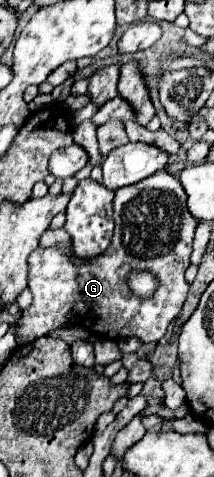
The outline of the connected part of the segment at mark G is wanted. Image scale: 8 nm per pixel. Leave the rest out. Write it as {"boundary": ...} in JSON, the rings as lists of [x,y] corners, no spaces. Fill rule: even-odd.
{"boundary":[[[162,170],[146,180],[140,180],[138,184],[132,184],[130,188],[120,188],[114,196],[114,224],[116,228],[110,248],[104,254],[86,260],[82,266],[74,264],[72,250],[62,250],[58,246],[38,246],[30,254],[28,288],[32,290],[34,302],[30,308],[22,310],[22,320],[18,318],[16,322],[18,346],[30,344],[32,340],[46,336],[52,328],[66,328],[72,324],[86,326],[94,336],[110,340],[138,338],[142,342],[158,342],[166,334],[168,324],[180,314],[188,294],[188,282],[184,280],[184,272],[190,266],[192,238],[198,224],[186,208],[186,192],[178,184],[178,176],[172,176],[166,170]],[[132,270],[152,272],[158,278],[158,288],[150,298],[138,298],[132,294],[128,286],[128,274]]]}

